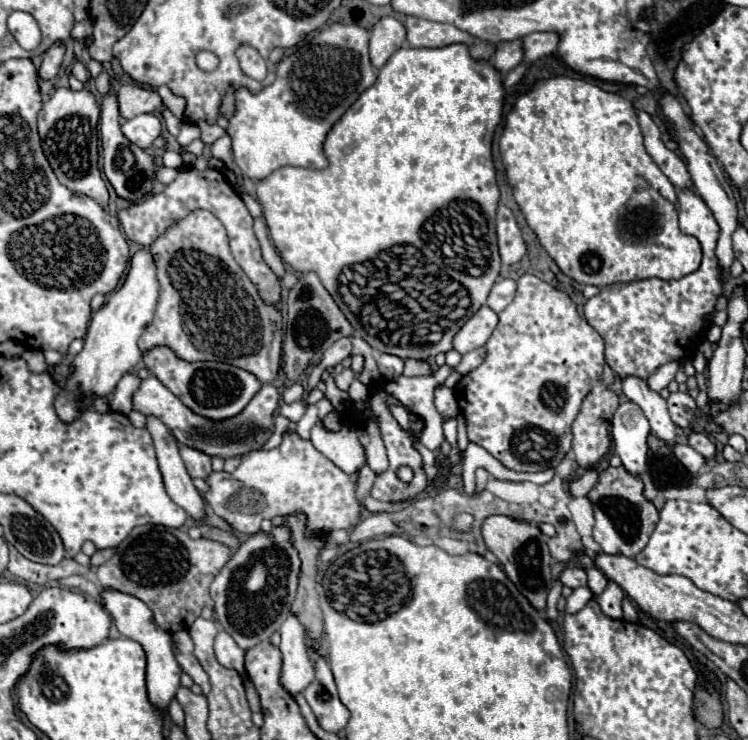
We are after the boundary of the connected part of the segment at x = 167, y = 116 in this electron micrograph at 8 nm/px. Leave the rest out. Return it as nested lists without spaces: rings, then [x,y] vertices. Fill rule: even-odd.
[[[167,108],[162,112],[162,116],[164,118],[167,131],[172,135],[177,136],[181,130],[181,121],[179,121],[179,119],[177,119]]]

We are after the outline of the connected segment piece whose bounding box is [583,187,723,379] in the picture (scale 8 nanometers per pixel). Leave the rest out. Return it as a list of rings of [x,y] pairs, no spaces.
[[[691,189],[677,191],[679,197],[679,227],[683,233],[699,239],[703,247],[703,263],[695,273],[675,281],[643,279],[633,283],[617,283],[601,289],[599,295],[587,299],[585,319],[605,341],[605,359],[611,369],[623,379],[629,375],[647,379],[657,367],[667,361],[683,361],[695,353],[695,339],[705,331],[703,315],[711,313],[721,295],[721,273],[717,269],[715,245],[719,237],[717,221],[705,201]]]

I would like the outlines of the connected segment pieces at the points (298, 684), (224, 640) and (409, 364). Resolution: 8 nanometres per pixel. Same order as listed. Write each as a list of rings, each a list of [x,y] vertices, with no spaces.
[[[291,613],[285,623],[281,625],[281,653],[283,653],[283,671],[281,671],[281,683],[291,693],[303,693],[305,687],[313,681],[313,663],[307,653],[305,645],[305,627],[297,619],[295,613]]]
[[[219,631],[217,639],[215,639],[215,655],[223,667],[231,667],[231,669],[237,669],[239,673],[243,673],[245,651],[235,643],[235,639],[227,631]]]
[[[407,359],[405,361],[405,377],[421,377],[421,375],[433,375],[433,369],[429,365],[429,361],[425,359]]]

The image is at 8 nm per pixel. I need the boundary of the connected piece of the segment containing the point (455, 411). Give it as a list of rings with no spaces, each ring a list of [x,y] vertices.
[[[439,385],[437,391],[435,391],[435,407],[437,411],[447,419],[455,419],[459,415],[459,407],[457,407],[457,401],[455,401],[455,395],[449,387],[445,385]]]

